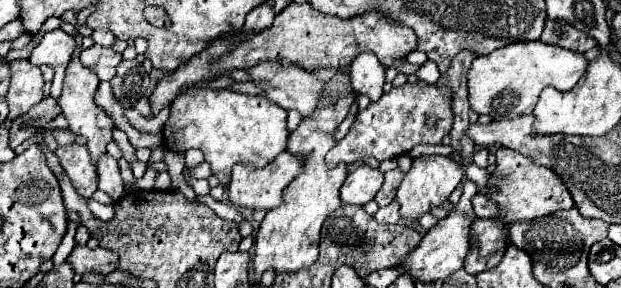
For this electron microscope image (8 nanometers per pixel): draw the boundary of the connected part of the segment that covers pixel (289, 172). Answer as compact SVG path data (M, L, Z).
M288 151L280 153L264 169L252 169L252 167L246 167L246 165L236 165L232 169L232 181L228 185L228 199L230 199L230 203L234 203L238 207L246 207L246 209L252 209L252 211L254 209L270 211L270 209L274 209L282 203L282 191L292 181L292 177L298 175L300 167L302 167L300 157L294 157Z

